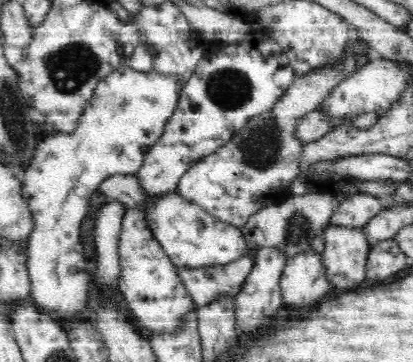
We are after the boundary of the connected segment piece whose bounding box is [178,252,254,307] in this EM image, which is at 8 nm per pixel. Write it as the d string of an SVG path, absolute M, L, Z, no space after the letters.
M251 252L237 261L208 269L178 269L181 281L197 307L207 306L216 298L235 298L240 292L246 276L254 268L254 255Z

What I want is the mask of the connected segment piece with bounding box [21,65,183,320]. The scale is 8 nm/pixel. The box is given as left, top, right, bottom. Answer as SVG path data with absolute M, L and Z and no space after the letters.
M123 66L109 74L97 85L94 97L86 105L78 126L72 134L54 133L42 136L38 142L33 164L26 170L22 180L21 195L34 217L33 233L30 234L26 254L27 272L32 280L32 302L36 309L44 310L56 318L78 318L86 312L91 300L90 272L80 244L80 226L86 218L90 196L96 192L100 183L114 175L134 175L142 167L145 154L163 135L170 115L176 110L179 92L183 86L166 74L139 72Z

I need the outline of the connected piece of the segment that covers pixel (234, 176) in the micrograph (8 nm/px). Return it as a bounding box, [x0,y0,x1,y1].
[175,60,360,228]

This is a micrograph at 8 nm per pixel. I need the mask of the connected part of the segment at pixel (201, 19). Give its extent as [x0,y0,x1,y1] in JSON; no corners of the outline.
[176,2,252,44]

